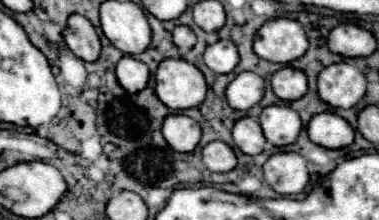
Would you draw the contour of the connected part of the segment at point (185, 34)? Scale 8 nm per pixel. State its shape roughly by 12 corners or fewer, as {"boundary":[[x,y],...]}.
{"boundary":[[176,27],[172,37],[180,49],[192,49],[196,35],[190,27]]}

